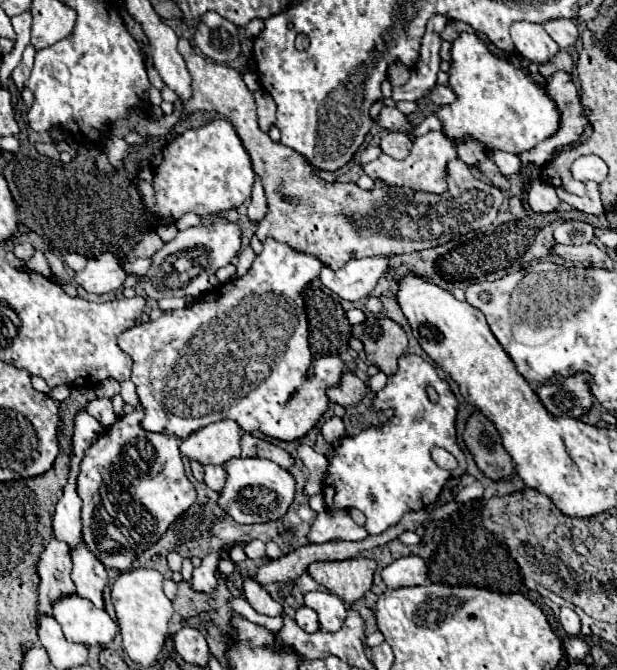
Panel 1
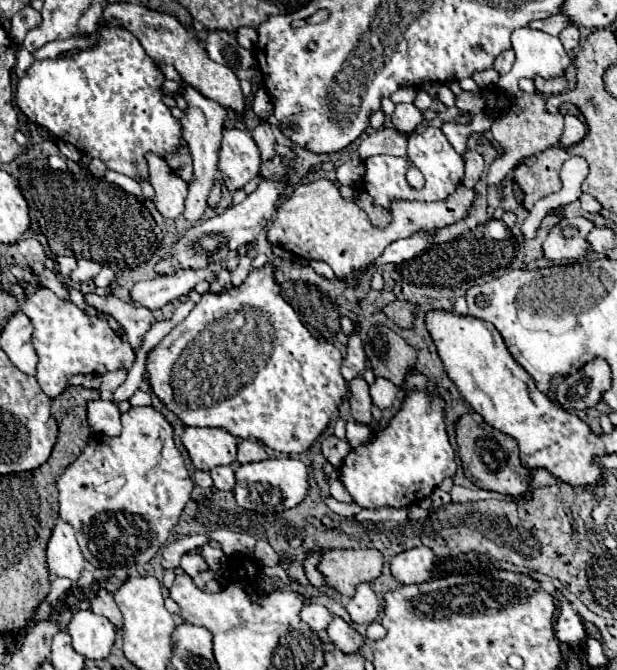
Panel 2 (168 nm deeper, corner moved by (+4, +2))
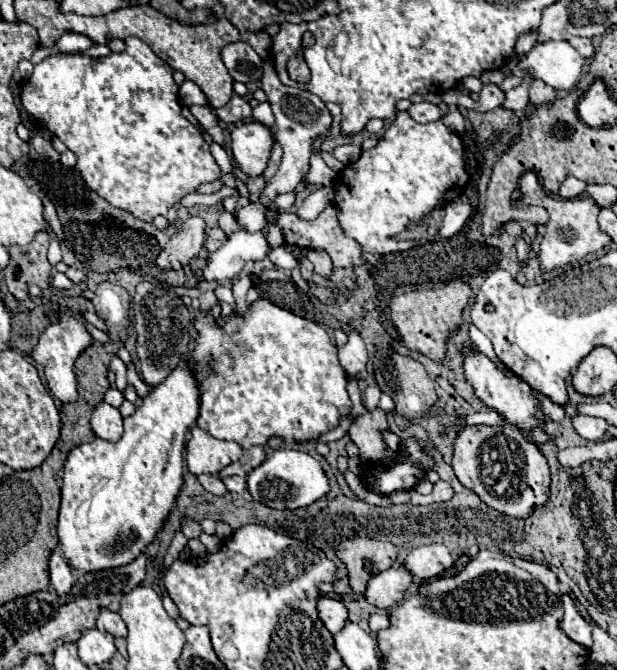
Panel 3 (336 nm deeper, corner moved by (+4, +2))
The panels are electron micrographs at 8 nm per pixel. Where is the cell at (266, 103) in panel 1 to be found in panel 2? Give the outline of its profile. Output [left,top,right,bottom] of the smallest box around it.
[252,120,276,162]

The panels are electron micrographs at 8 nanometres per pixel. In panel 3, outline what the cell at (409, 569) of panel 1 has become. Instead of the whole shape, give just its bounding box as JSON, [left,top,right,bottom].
[404,544,454,580]

